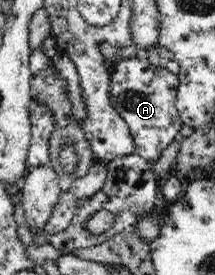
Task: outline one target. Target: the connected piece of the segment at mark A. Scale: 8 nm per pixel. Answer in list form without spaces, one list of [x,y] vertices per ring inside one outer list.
[[[145,57],[120,60],[113,66],[108,96],[119,116],[130,128],[135,150],[149,162],[159,159],[165,148],[181,130],[182,118],[176,107],[176,94],[180,78],[164,66],[153,66]]]

